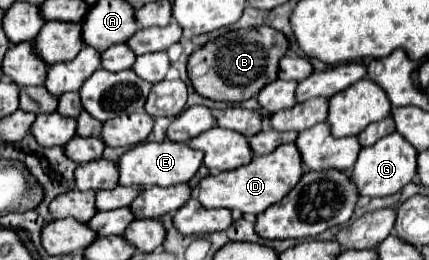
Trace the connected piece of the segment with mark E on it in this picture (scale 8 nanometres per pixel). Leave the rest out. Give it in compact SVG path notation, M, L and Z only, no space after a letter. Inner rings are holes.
M163 140L163 142L145 142L139 144L131 150L127 150L119 160L119 184L121 186L173 186L179 182L189 182L199 166L203 164L203 152L201 150L193 150L187 144L179 144L173 140Z

